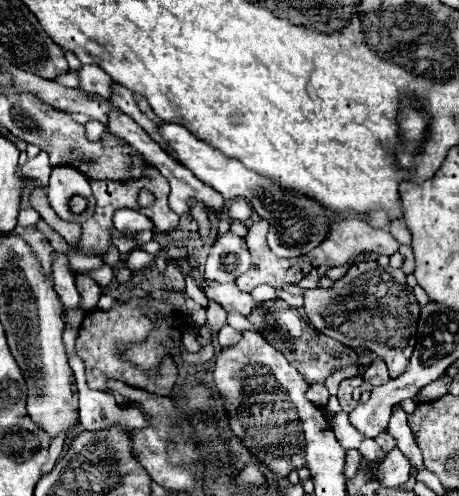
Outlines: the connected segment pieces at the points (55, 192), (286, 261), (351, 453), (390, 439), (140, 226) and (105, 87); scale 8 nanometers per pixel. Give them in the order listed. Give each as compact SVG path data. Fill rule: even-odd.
M60 164L60 166L52 168L52 176L50 176L50 184L48 184L48 200L50 200L50 206L54 208L54 212L66 222L88 220L94 214L94 204L96 204L88 178L78 168L72 168L70 164ZM74 196L82 196L88 202L86 210L80 214L72 212L70 202Z
M258 220L248 228L246 234L246 244L250 248L250 254L254 256L254 264L250 272L242 274L236 284L242 292L250 292L252 288L260 284L268 286L286 286L286 284L296 284L300 282L308 272L310 264L300 258L276 258L268 244L266 244L266 234L268 234L268 220Z
M348 450L346 452L346 468L344 468L344 476L350 480L352 476L356 476L358 466L362 462L362 454L358 454L356 450Z
M382 432L382 434L378 434L378 436L374 438L374 442L380 444L380 448L382 448L384 452L390 452L392 448L396 448L396 438L394 438L390 432Z
M118 210L114 214L114 228L118 232L140 232L140 230L154 230L150 218L136 210Z
M84 64L84 66L80 66L80 70L76 70L76 74L78 74L82 90L94 92L94 94L98 94L102 98L110 96L112 78L102 68L98 68L94 64Z

